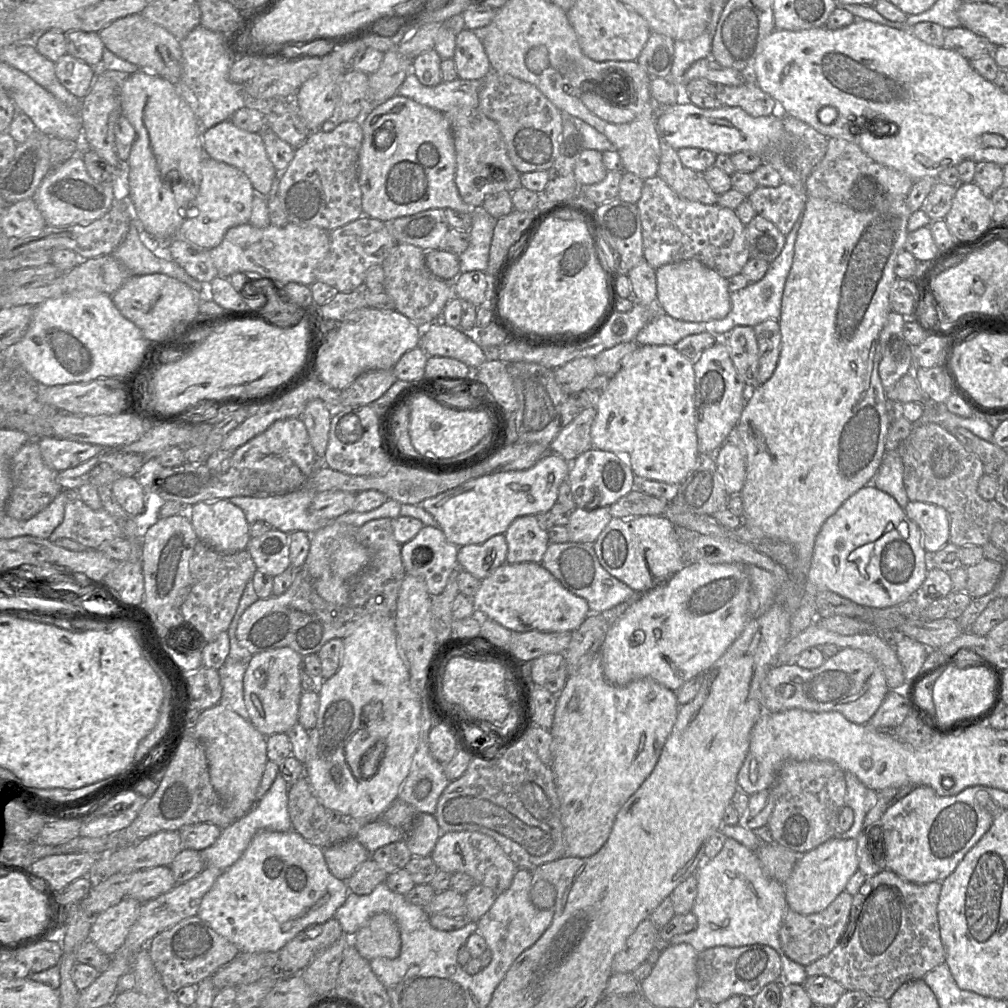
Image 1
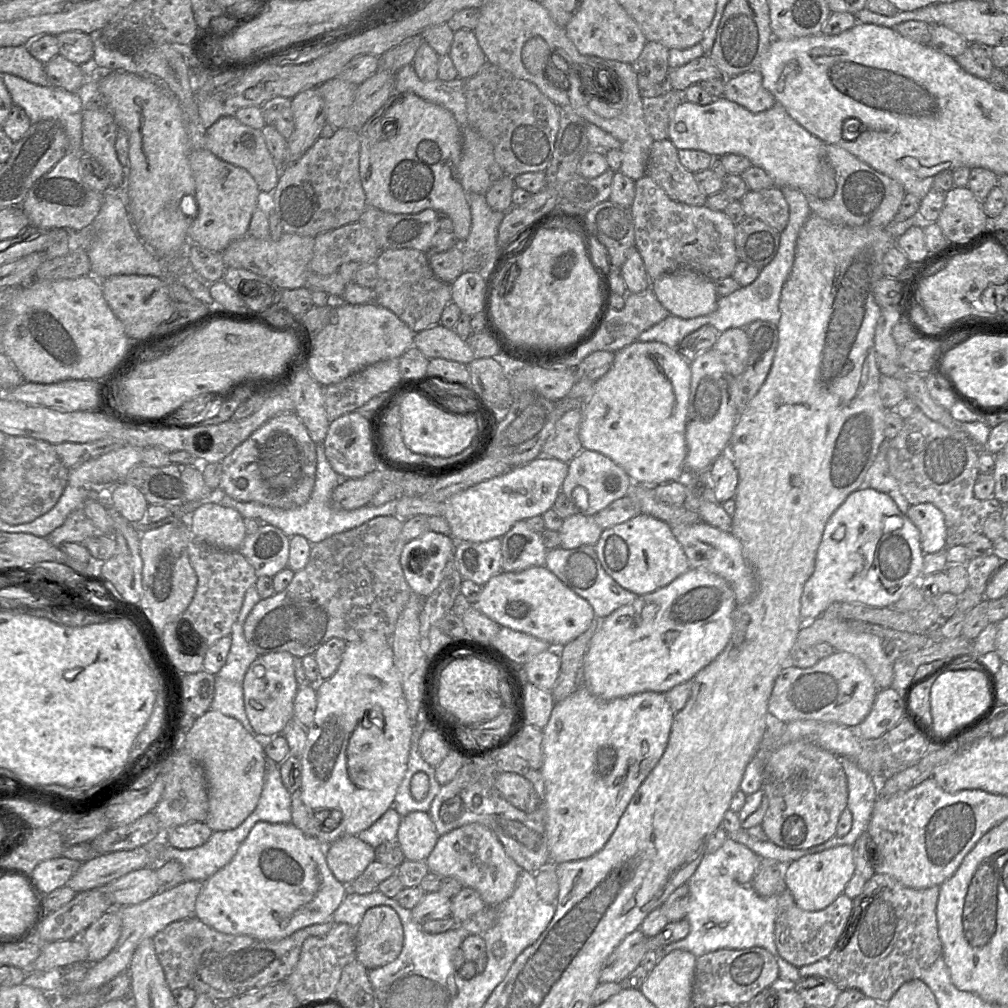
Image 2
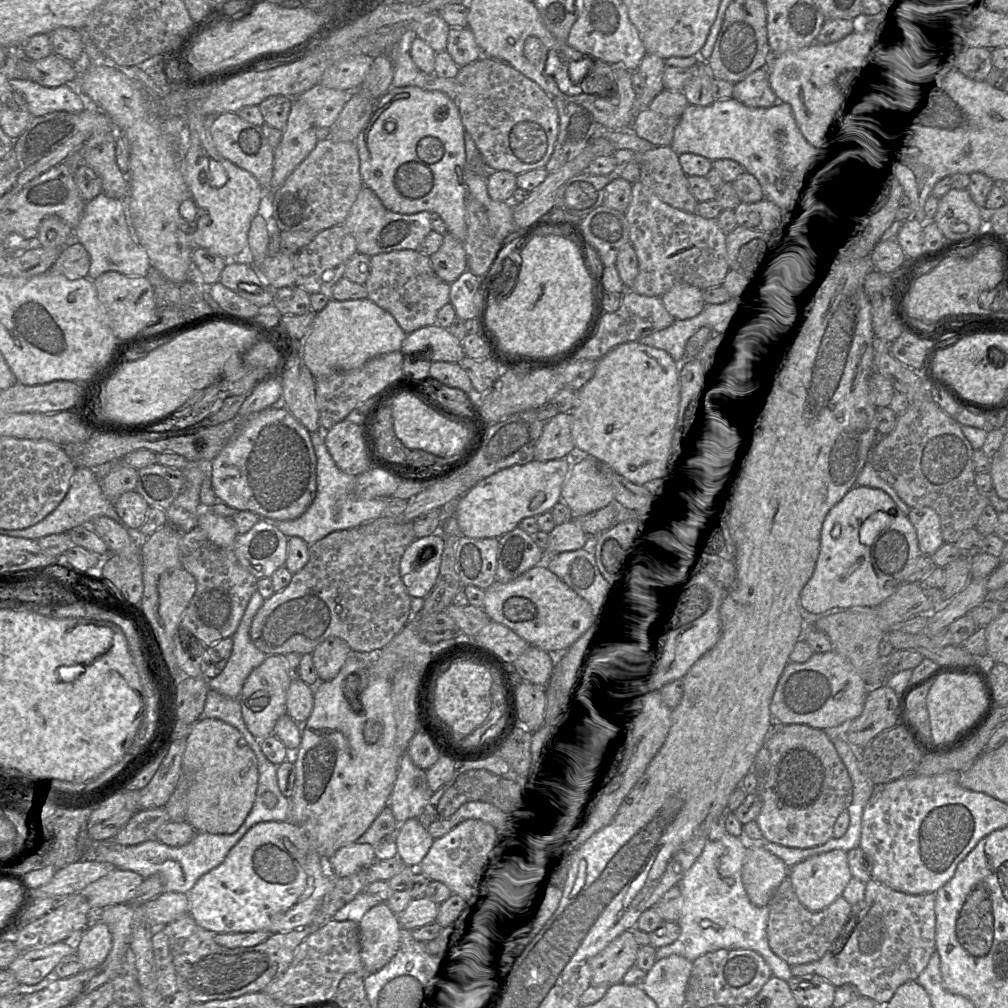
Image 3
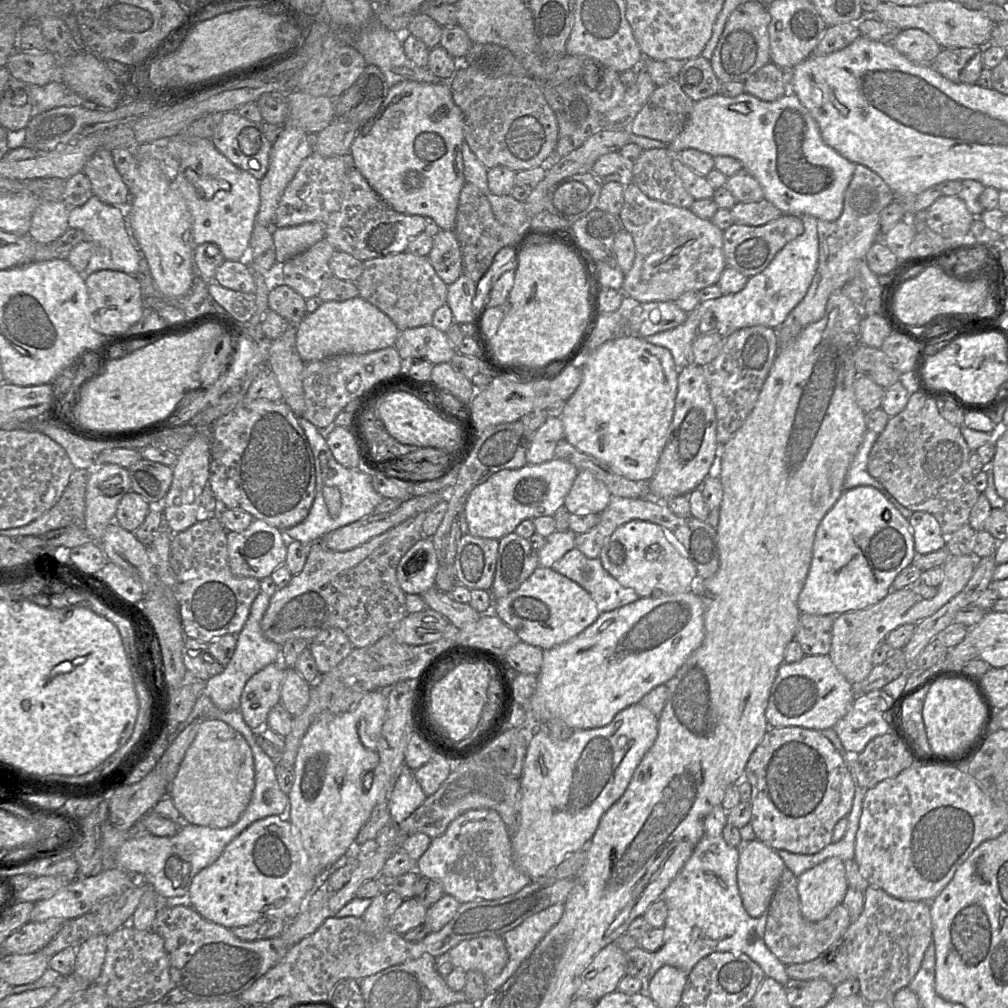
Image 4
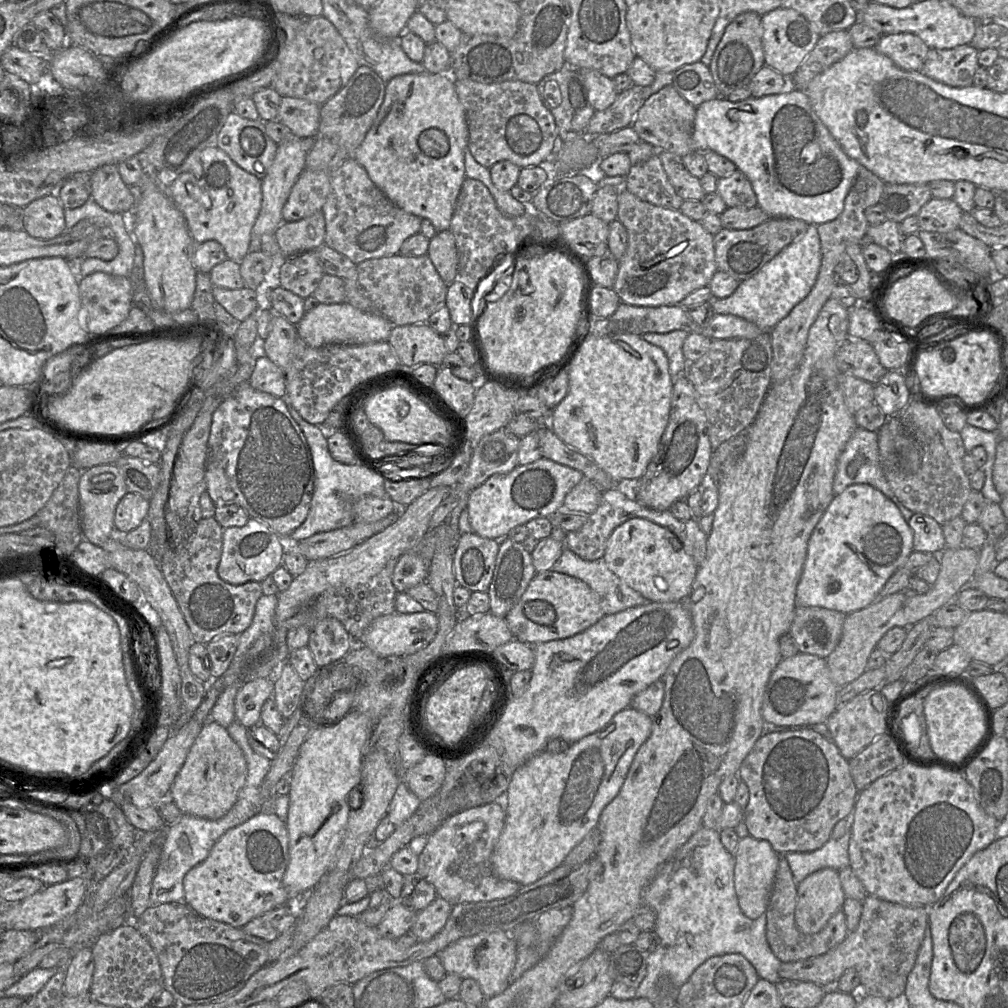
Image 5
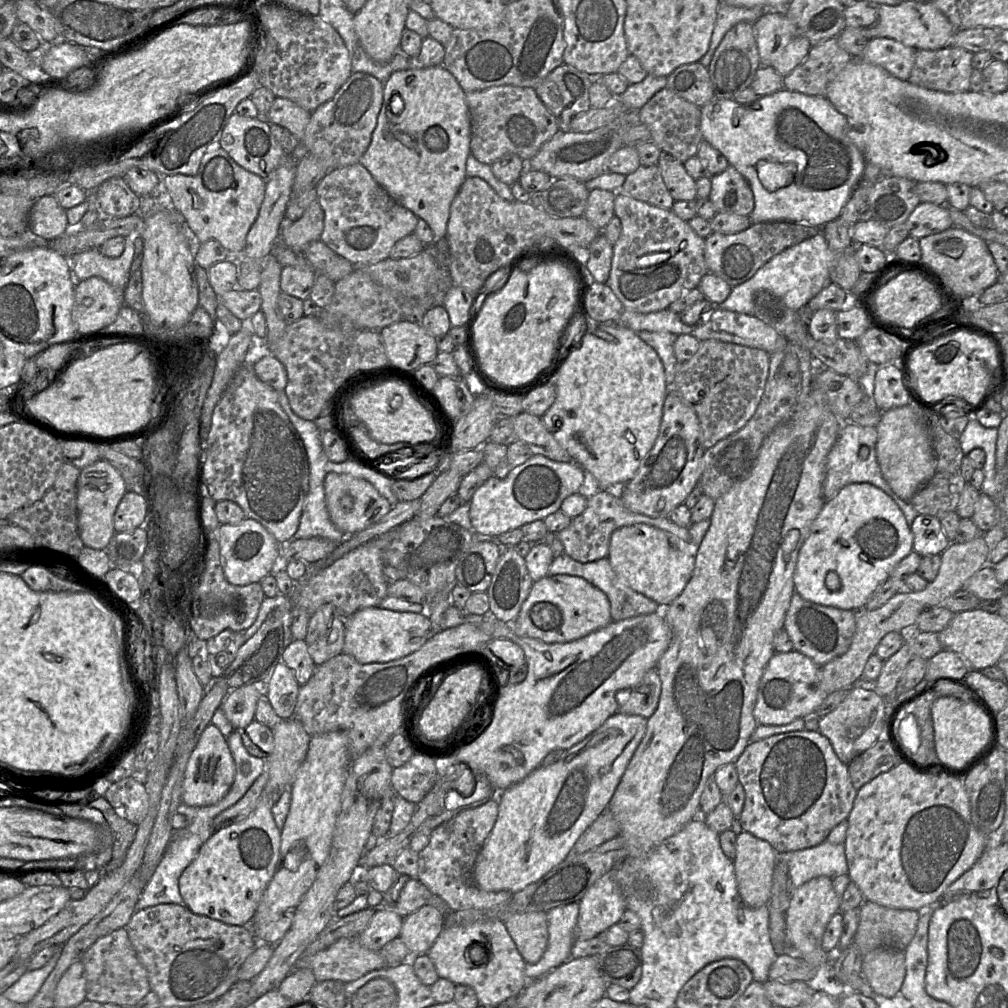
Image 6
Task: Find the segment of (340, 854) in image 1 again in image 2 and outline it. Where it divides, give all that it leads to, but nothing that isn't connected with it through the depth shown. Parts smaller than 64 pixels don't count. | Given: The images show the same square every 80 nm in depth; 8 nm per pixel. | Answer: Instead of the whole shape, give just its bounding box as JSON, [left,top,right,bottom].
[326,836,375,885]

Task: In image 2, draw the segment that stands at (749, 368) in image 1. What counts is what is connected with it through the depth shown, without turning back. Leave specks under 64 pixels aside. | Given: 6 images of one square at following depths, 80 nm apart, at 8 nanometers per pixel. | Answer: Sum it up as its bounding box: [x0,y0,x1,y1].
[714,328,750,376]

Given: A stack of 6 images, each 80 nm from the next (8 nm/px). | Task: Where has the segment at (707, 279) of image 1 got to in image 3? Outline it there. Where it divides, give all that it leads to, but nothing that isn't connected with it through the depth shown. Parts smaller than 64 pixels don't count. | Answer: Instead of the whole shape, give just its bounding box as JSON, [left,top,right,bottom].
[661,283,706,320]

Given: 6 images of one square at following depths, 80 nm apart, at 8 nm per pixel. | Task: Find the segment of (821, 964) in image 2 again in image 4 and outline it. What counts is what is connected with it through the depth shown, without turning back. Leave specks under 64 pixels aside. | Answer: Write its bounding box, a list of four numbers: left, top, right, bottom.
[786,885,931,1003]

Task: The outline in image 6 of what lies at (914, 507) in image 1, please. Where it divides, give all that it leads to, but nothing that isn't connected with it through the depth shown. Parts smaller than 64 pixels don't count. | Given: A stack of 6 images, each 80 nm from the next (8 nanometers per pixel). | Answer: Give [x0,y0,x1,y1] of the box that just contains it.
[910,514,951,556]

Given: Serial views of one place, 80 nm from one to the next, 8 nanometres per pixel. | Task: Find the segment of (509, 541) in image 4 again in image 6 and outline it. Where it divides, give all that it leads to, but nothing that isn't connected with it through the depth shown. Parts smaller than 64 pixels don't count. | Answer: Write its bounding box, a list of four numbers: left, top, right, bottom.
[486,547,533,623]

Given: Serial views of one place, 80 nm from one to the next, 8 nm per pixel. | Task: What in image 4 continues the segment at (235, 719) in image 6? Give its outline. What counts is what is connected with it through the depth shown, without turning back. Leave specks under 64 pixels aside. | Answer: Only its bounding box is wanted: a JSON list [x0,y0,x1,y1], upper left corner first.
[240,662,285,731]

